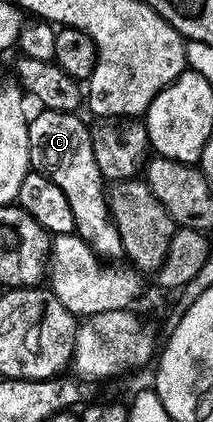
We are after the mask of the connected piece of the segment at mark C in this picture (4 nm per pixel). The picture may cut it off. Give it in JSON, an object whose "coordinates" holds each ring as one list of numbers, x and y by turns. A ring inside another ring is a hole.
{"coordinates":[[48,110,38,111,37,117,29,120,29,162,32,171,41,172,63,194,67,194,67,202,71,206,71,214,75,214,75,232,81,237,91,250,101,258,124,257,123,242,119,238,119,230,113,225,113,219,109,213,109,197,107,195,107,181,101,175,99,166,95,166,95,150,93,149,93,137,90,125,85,125,80,120,80,115,71,112,50,112]]}

